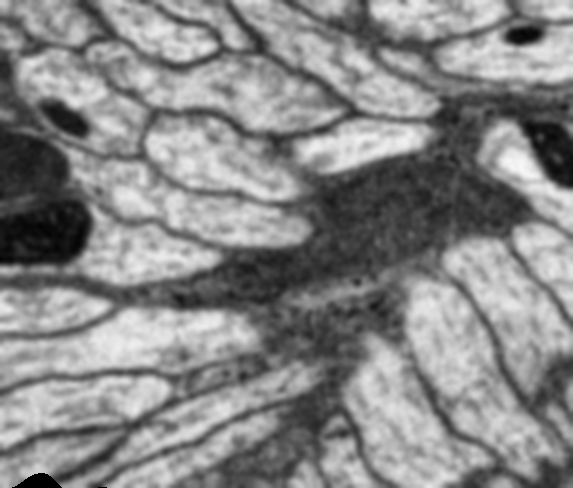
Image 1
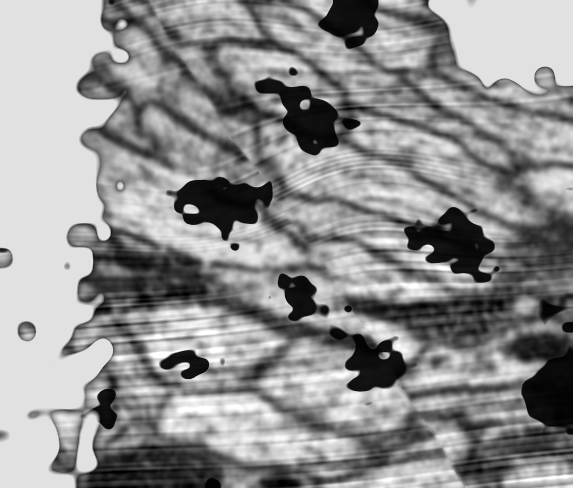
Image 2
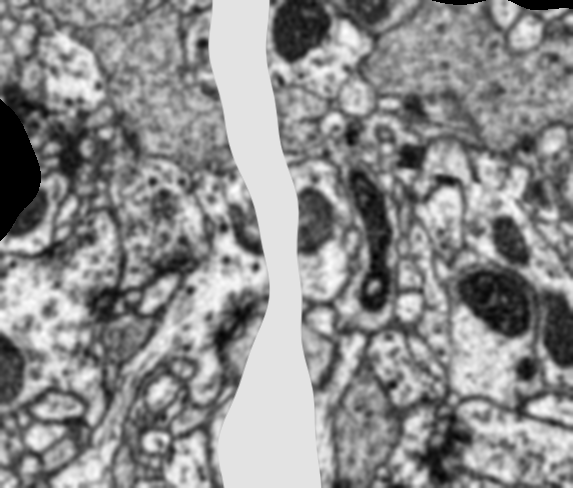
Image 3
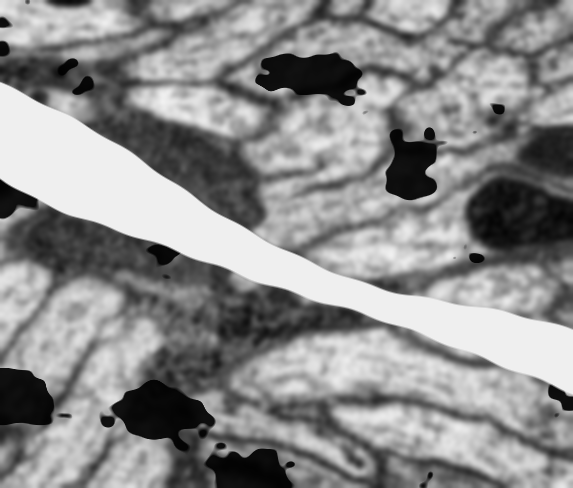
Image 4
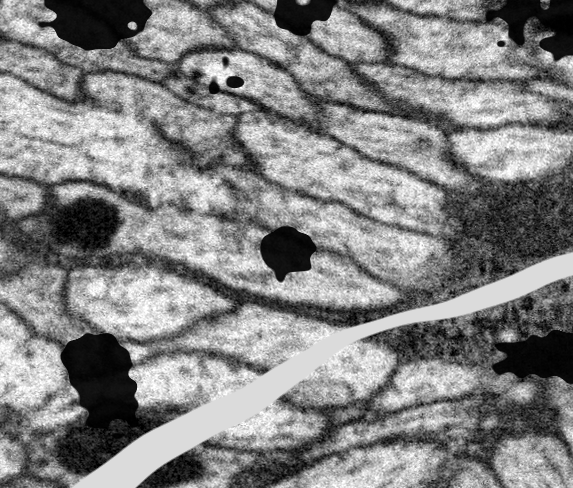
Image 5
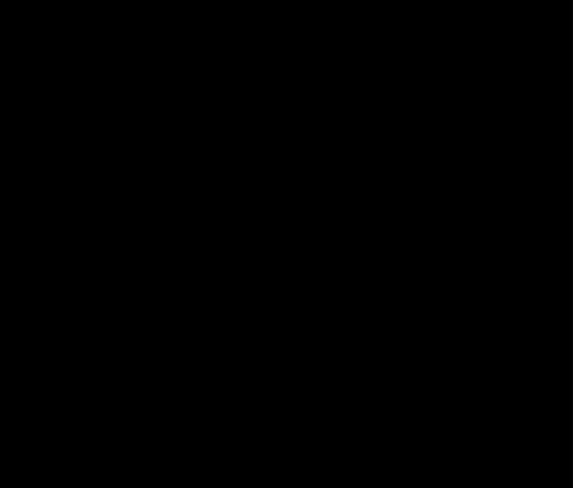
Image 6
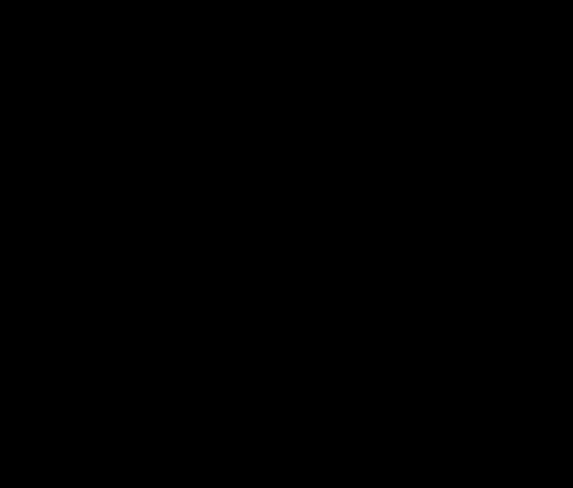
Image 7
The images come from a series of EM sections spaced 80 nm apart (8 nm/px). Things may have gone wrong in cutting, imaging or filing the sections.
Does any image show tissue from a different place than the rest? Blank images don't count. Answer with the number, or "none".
3

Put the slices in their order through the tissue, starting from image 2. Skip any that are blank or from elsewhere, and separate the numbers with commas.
2, 5, 4, 1

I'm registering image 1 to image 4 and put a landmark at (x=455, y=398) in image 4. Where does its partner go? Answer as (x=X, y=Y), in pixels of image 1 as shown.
(x=86, y=363)

